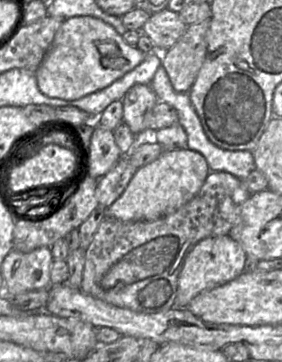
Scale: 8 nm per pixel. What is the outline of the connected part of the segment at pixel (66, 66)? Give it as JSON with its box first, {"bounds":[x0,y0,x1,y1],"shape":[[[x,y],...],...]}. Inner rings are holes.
{"bounds":[36,16,146,100],"shape":[[[93,16],[64,20],[36,71],[37,85],[48,97],[78,100],[106,88],[146,57],[137,46],[128,45],[111,25]]]}

